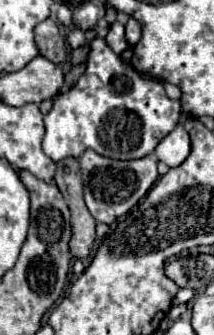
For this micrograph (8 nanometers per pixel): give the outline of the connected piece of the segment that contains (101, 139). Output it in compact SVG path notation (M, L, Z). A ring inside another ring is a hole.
M95 38L91 42L91 52L87 60L87 70L79 78L79 82L53 98L53 108L45 116L45 136L43 136L43 152L59 162L67 156L81 158L85 150L95 150L101 156L115 160L133 160L153 154L157 144L177 126L181 104L179 100L171 100L165 94L165 88L159 82L141 78L131 66L125 66L121 58L107 46L103 38Z

